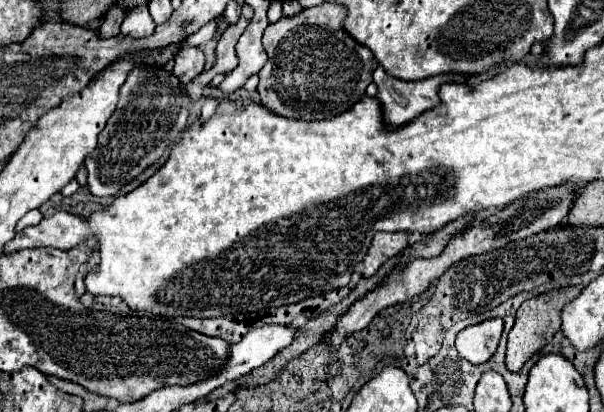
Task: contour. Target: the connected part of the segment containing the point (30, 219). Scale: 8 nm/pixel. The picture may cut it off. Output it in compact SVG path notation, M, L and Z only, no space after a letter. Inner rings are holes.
M38 209L28 211L28 213L16 223L16 231L22 231L22 229L28 227L28 225L36 225L36 223L40 223L40 219L42 219L42 213L40 213Z

